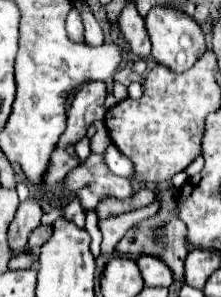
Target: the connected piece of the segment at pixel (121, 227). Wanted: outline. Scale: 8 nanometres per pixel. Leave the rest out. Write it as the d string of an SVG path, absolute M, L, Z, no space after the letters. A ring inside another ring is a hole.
M156 198L150 206L144 206L144 208L132 210L132 212L124 212L120 216L112 216L112 218L98 220L98 228L100 228L102 236L104 236L104 240L102 240L102 254L114 252L116 244L122 240L122 236L132 226L136 226L138 222L154 216L158 210L160 210L160 198Z

